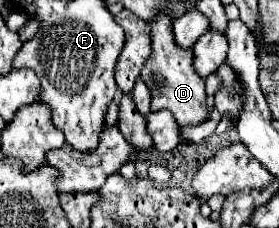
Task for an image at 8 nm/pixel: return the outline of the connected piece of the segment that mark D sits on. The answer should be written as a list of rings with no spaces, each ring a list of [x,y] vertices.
[[[156,18],[156,22],[150,22],[152,28],[152,54],[142,70],[142,80],[152,92],[152,110],[170,110],[180,126],[184,124],[200,124],[206,114],[206,92],[204,92],[204,80],[196,74],[192,66],[192,50],[180,50],[176,46],[176,40],[172,38],[172,18]]]

